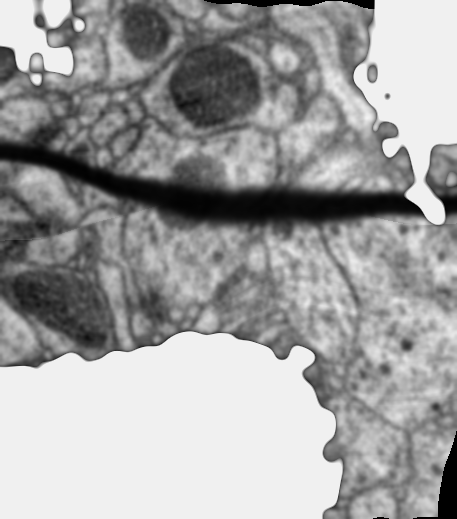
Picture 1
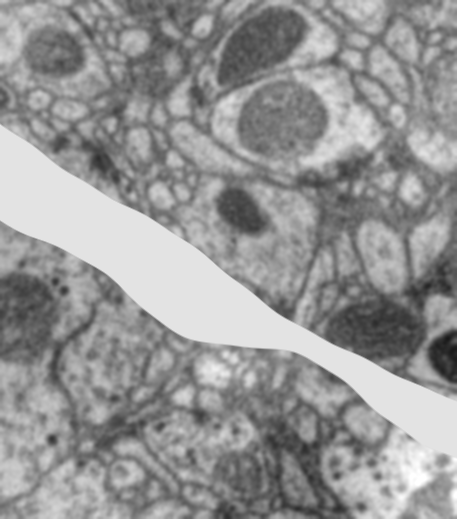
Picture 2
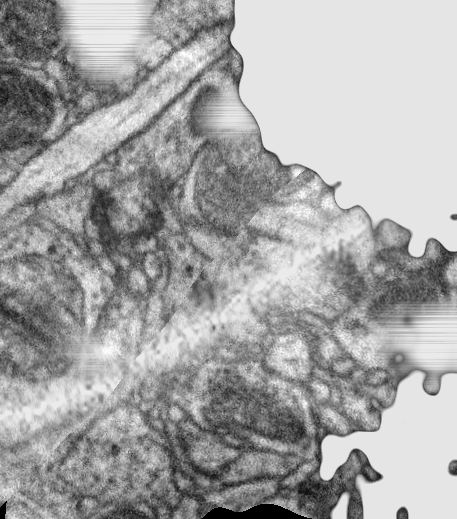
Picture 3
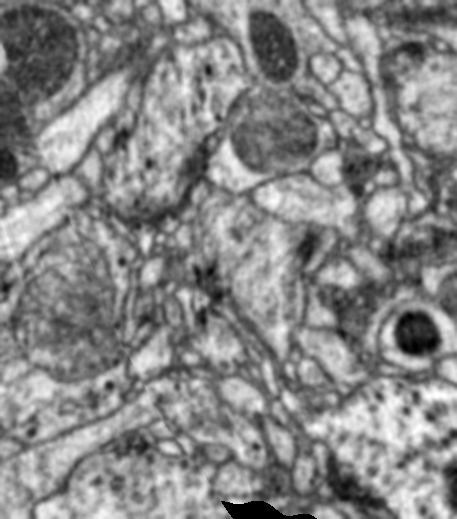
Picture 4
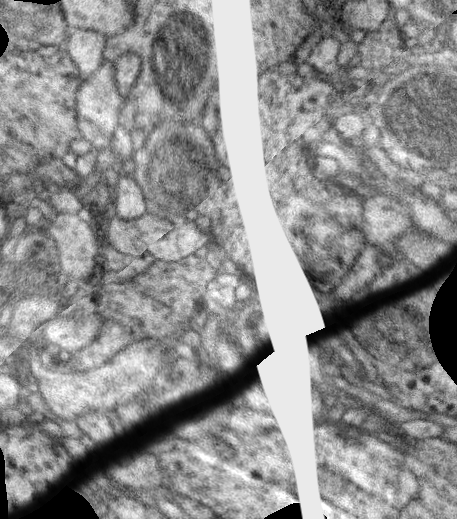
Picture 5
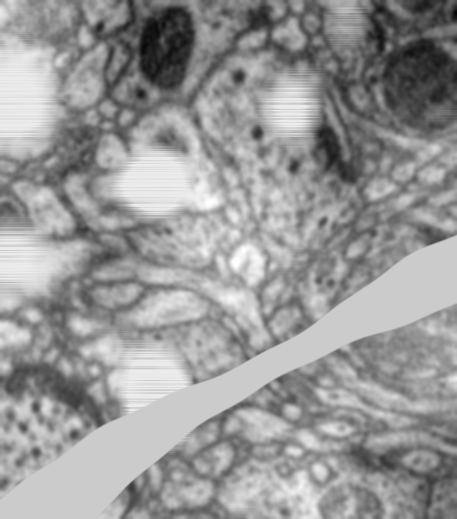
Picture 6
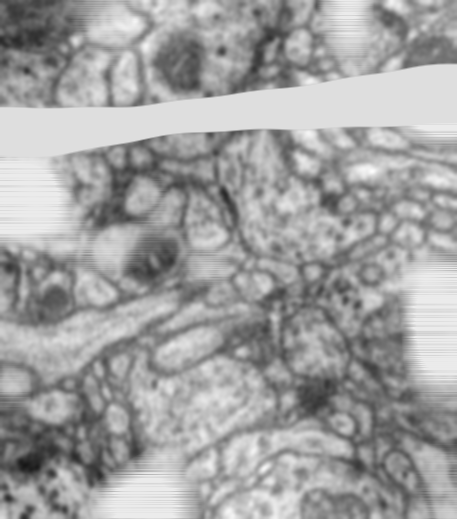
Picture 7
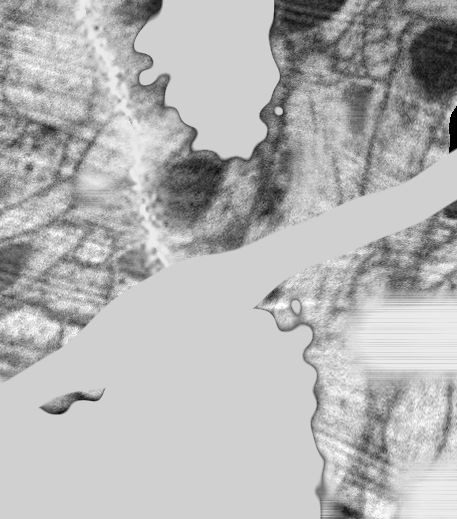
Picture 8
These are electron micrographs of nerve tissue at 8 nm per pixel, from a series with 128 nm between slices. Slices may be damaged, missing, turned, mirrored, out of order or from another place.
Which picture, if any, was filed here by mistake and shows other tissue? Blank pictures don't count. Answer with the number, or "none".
8

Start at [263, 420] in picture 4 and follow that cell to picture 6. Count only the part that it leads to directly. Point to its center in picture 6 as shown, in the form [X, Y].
[204, 434]

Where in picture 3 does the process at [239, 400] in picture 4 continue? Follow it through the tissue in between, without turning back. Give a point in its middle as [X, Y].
[289, 358]

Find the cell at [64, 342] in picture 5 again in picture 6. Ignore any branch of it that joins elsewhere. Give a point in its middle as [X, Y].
[242, 305]

